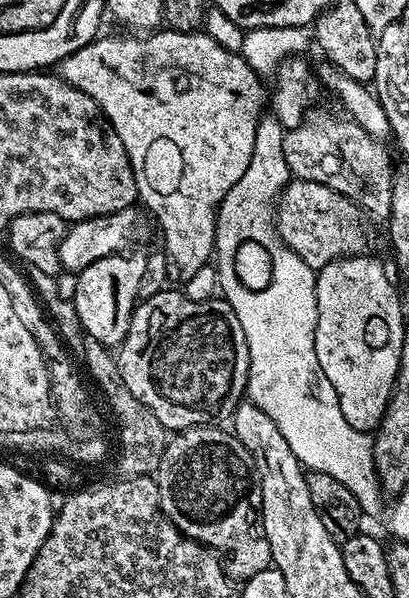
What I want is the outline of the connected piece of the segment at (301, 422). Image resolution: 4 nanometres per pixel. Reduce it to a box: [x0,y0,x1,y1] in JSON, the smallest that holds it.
[220,118,384,514]

